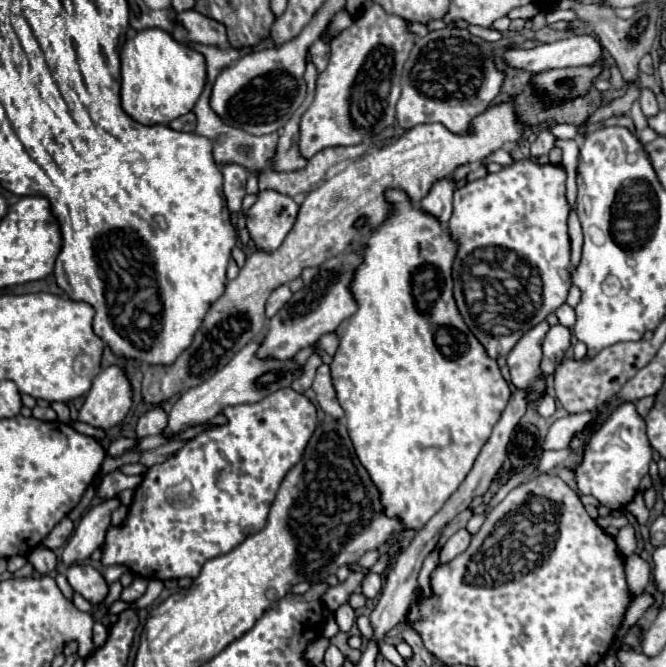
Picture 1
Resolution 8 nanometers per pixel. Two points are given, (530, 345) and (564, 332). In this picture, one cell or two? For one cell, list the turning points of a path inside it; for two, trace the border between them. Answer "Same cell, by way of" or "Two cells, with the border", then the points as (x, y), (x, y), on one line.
Two cells, with the border (547, 380), (540, 375), (539, 368), (543, 357), (541, 346), (543, 340), (545, 339), (546, 333), (549, 331), (549, 328), (551, 326)

